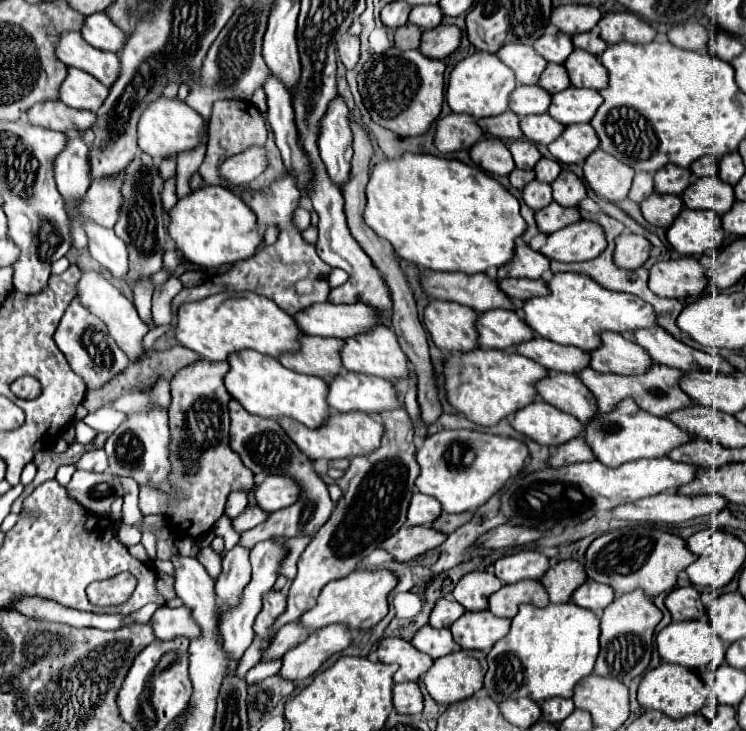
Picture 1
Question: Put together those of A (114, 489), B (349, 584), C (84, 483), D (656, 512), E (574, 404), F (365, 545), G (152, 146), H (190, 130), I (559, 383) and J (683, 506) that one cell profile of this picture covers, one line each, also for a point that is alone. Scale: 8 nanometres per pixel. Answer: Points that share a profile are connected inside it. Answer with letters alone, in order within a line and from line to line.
A C
B
D J
E I
F
G H

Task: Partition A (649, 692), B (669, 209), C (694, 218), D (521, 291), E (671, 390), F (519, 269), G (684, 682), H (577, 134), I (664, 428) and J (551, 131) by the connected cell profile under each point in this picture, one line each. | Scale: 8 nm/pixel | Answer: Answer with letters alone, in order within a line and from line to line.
A G
B
C
D
E
F
H
I
J

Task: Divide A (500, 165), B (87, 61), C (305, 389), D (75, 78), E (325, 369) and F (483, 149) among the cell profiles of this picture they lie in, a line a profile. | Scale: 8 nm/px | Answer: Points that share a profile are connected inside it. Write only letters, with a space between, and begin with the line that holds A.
A F
B
C
D
E

